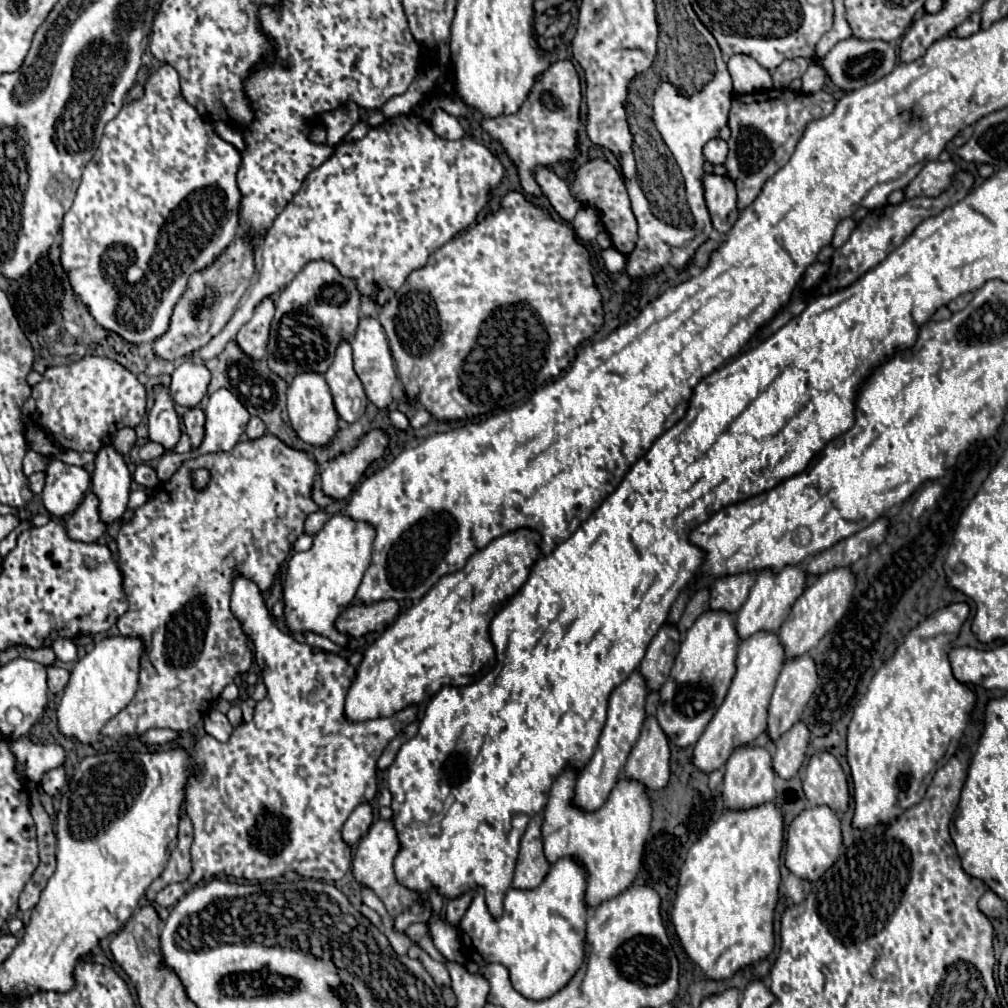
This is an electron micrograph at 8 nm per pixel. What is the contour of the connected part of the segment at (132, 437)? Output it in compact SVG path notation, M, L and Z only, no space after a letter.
M122 428L122 430L118 430L118 434L112 438L112 444L114 444L114 448L116 448L120 454L124 454L126 450L130 450L130 448L134 446L134 442L136 442L136 432L134 432L134 428Z

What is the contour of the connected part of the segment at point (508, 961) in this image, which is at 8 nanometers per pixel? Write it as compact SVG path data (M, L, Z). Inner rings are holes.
M558 858L538 888L508 890L500 918L488 912L484 890L476 888L474 900L458 924L464 950L478 952L482 964L502 962L510 970L512 986L526 998L550 998L584 962L586 882L588 872L576 858Z

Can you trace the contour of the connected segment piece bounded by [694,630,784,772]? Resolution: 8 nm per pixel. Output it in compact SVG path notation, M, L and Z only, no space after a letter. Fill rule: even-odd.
M760 630L740 642L738 658L736 658L738 670L732 680L732 686L722 706L716 710L708 728L704 730L704 734L694 746L694 764L700 770L712 772L712 770L722 768L728 756L732 754L734 746L750 744L766 730L768 704L770 704L770 696L774 690L774 682L782 670L782 664L784 664L784 646L780 644L780 638L776 632Z

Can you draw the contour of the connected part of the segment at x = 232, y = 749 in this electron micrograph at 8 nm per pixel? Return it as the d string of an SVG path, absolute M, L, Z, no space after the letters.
M236 576L230 608L254 642L254 656L262 668L268 696L256 704L252 722L234 728L230 742L222 744L206 734L194 746L192 756L200 772L186 786L186 814L194 826L194 872L190 882L224 876L270 880L288 870L324 882L340 880L352 862L352 848L342 840L342 824L358 804L376 796L376 762L390 740L404 728L396 716L408 716L408 722L412 722L418 706L406 706L388 718L350 722L344 714L344 700L356 678L356 668L344 656L312 650L308 644L280 632L270 620L258 586L248 578Z

